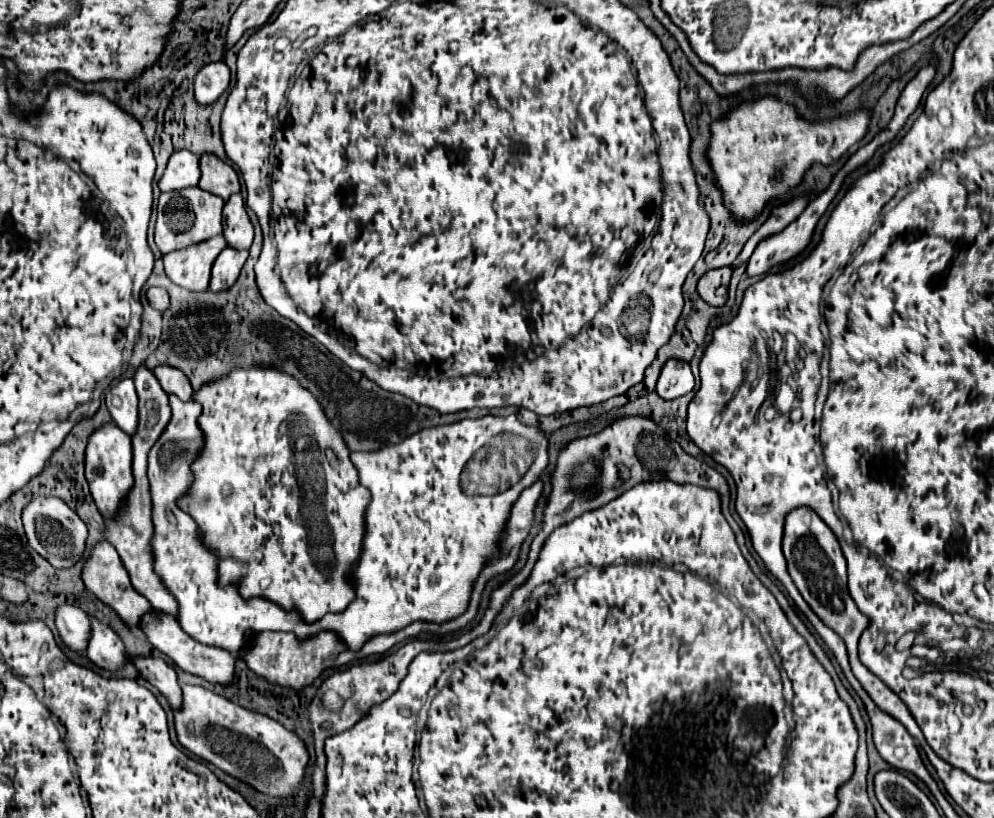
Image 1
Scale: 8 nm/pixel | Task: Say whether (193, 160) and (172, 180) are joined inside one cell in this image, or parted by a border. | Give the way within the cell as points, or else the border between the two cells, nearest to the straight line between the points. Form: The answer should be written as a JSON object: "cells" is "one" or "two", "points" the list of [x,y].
{"cells":"one","points":[[184,172]]}

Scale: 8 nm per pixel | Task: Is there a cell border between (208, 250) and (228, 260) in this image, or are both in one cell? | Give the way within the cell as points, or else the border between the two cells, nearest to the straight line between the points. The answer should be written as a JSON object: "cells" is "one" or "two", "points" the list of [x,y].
{"cells":"two","points":[[209,288],[211,269],[214,265],[215,259],[217,259],[217,257],[221,254],[221,251],[223,251],[223,249],[226,249],[228,246]]}

